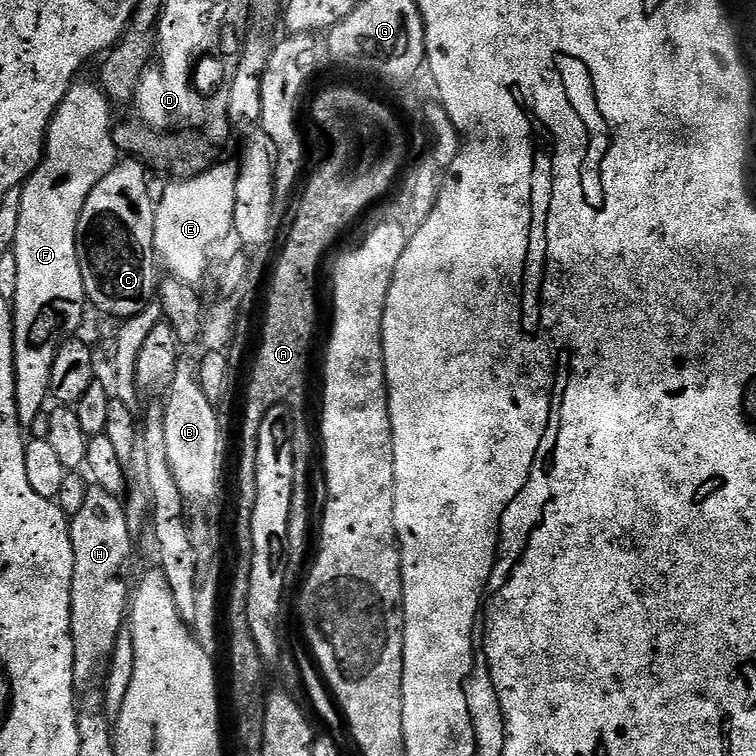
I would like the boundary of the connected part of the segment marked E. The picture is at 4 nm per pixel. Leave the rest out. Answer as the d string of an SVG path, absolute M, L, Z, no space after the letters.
M217 162L210 170L198 174L189 180L173 179L172 184L164 188L164 193L158 196L156 204L156 217L154 218L154 242L156 254L161 265L168 267L167 275L173 280L181 280L187 284L199 285L199 280L208 272L208 255L212 247L219 240L233 235L235 183L239 178L239 167L235 163L224 164Z

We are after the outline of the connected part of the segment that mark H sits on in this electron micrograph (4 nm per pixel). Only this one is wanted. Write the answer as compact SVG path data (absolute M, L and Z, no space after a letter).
M95 486L89 487L85 494L85 501L82 504L76 516L71 517L68 525L70 530L70 542L74 546L74 578L72 579L72 597L70 598L70 618L72 619L72 641L74 642L74 682L77 689L88 690L92 683L96 680L96 675L101 675L102 669L109 663L109 657L112 655L112 650L115 648L116 638L125 627L126 613L130 608L130 584L124 580L120 580L120 575L124 572L124 567L128 564L128 559L132 556L132 544L134 544L134 537L130 534L127 526L127 514L125 512L125 505L122 503L121 497L111 496L106 490L97 488Z

